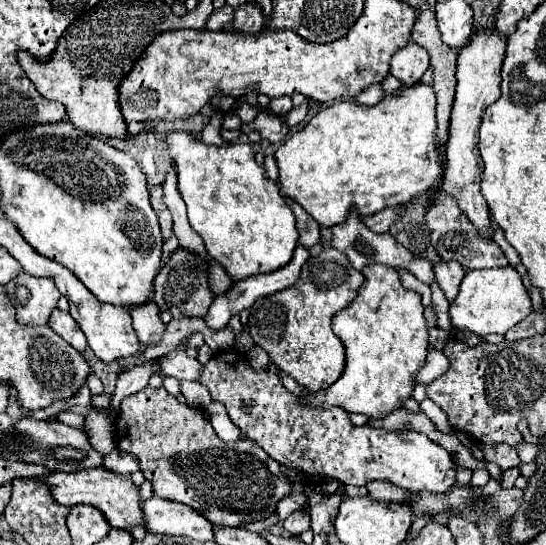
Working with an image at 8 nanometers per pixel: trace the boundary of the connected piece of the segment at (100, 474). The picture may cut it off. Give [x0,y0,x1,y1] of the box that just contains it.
[39,467,143,529]

